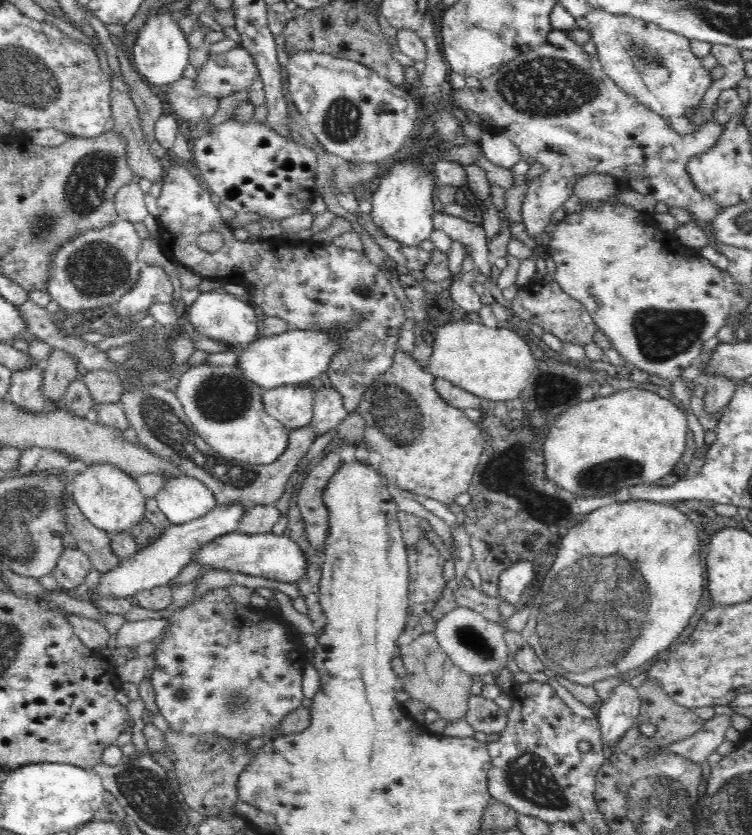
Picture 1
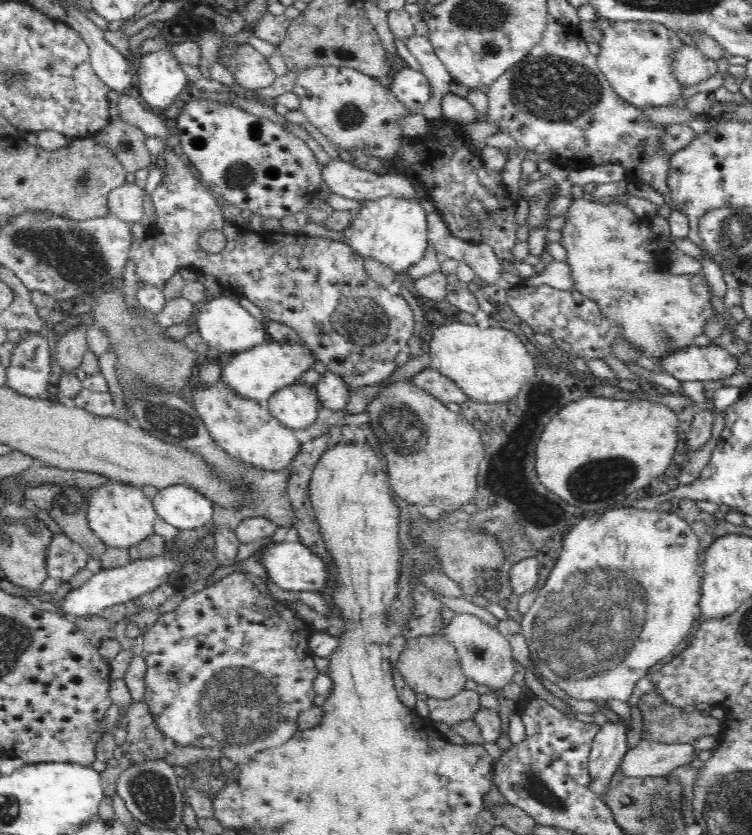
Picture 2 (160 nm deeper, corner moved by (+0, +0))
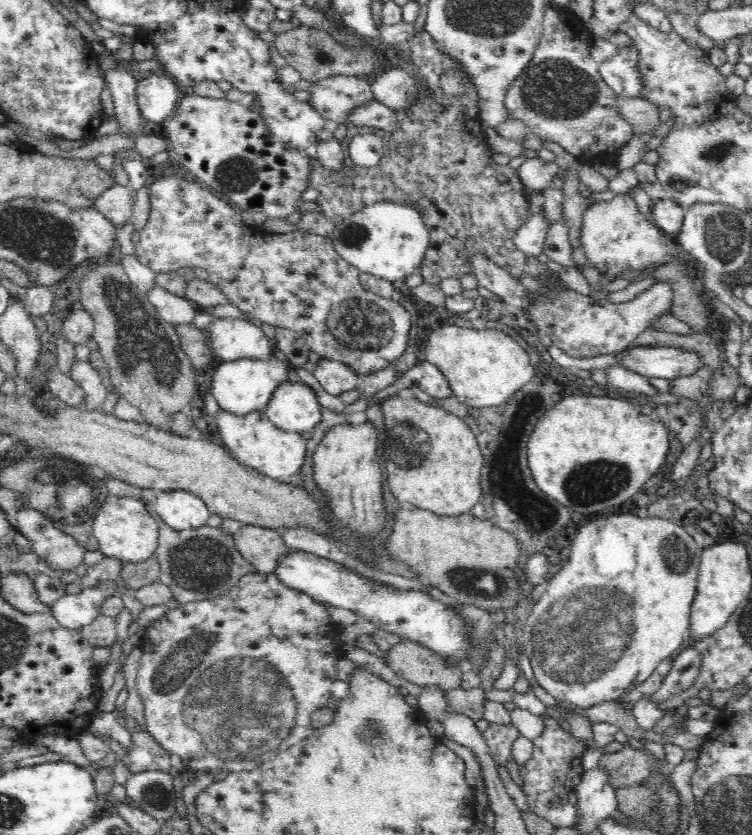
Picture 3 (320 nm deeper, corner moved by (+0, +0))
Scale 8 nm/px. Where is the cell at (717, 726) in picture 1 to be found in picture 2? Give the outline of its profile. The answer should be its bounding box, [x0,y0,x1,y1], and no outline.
[619,740,698,778]

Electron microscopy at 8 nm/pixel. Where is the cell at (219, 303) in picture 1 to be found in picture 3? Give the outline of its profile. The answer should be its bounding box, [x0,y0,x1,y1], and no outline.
[206,317,272,362]

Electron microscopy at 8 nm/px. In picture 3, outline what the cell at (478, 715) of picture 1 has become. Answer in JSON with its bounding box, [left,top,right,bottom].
[483,723,519,767]

